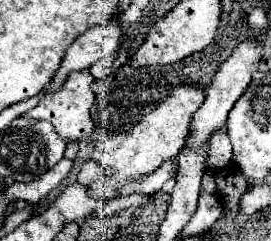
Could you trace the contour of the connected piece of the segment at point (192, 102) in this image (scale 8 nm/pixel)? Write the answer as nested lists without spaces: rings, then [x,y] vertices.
[[[180,85],[174,93],[170,93],[162,103],[156,105],[150,113],[146,113],[130,131],[124,131],[108,141],[102,141],[96,145],[92,157],[98,159],[102,165],[114,167],[114,175],[110,179],[100,179],[90,185],[90,193],[96,199],[106,199],[116,193],[120,185],[124,185],[130,179],[140,179],[142,175],[148,175],[156,171],[164,161],[174,159],[182,149],[184,141],[190,135],[190,121],[196,109],[204,103],[206,93],[204,89],[192,87],[192,85]]]

